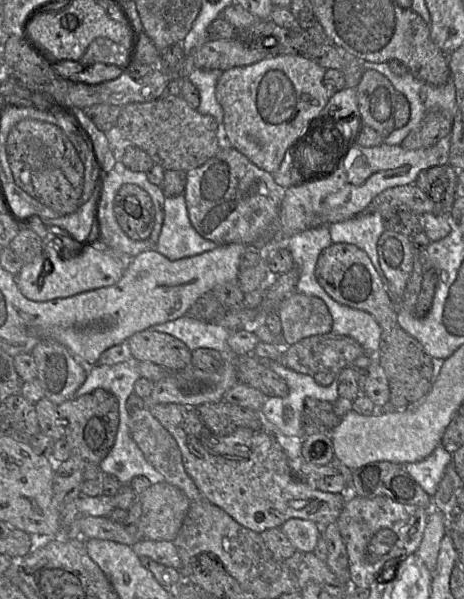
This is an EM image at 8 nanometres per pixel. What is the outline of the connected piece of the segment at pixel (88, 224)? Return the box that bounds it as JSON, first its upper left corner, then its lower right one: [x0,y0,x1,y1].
[31,185,100,246]

